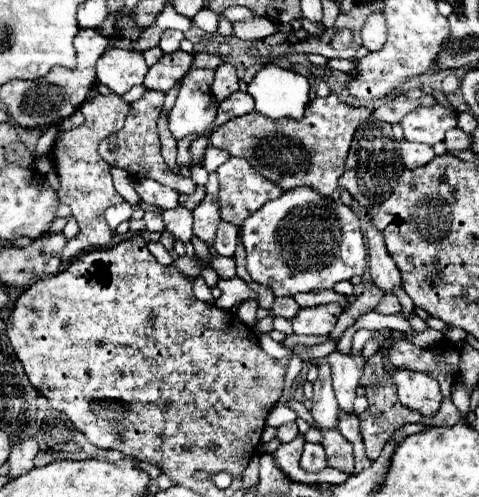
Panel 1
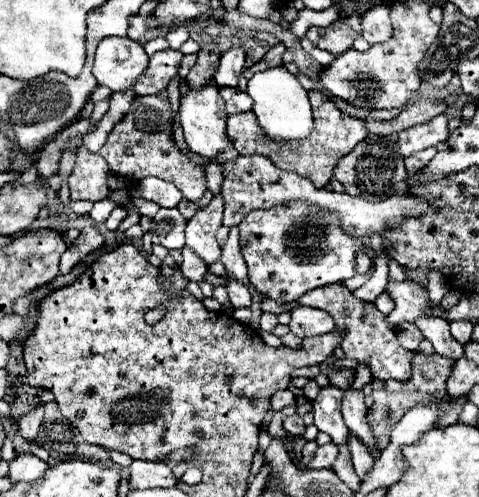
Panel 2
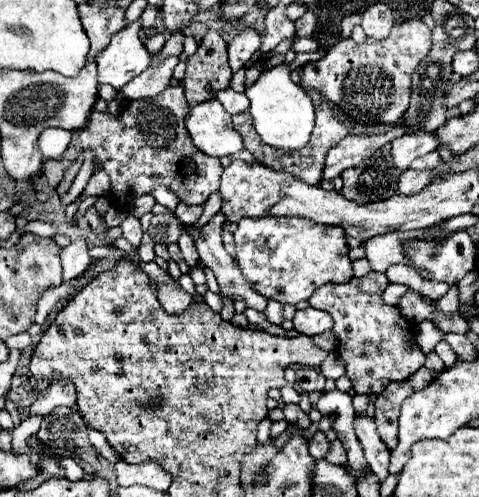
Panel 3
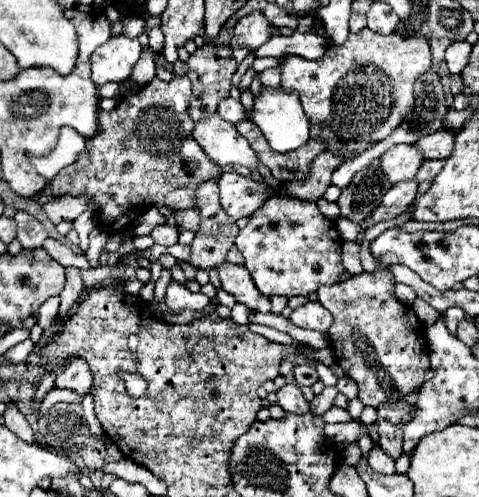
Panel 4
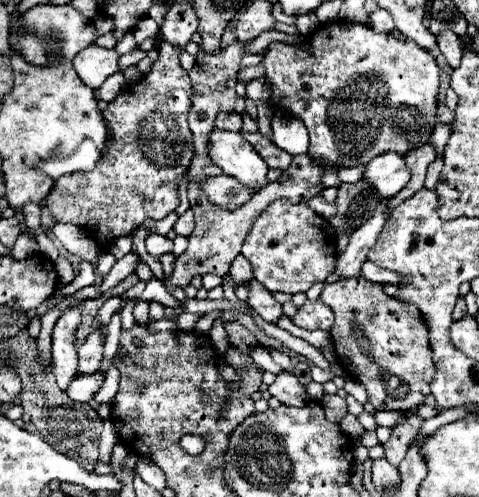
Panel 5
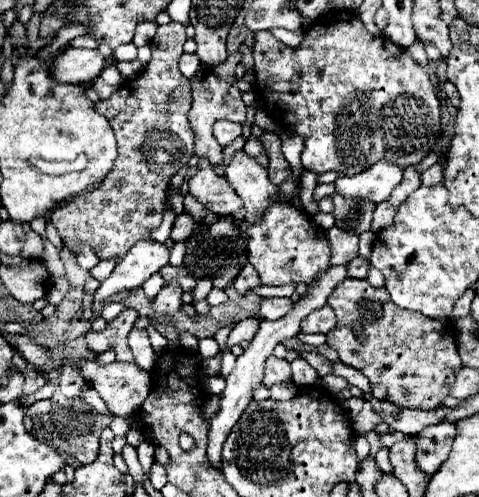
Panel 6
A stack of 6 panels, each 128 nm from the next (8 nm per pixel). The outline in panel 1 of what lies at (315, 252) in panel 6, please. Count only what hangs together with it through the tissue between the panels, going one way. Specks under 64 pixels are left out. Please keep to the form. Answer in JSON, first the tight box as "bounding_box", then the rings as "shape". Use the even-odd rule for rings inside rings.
{"bounding_box":[242,188,366,296],"shape":[[[292,188],[282,192],[280,198],[264,204],[264,208],[244,220],[242,242],[252,280],[268,286],[274,296],[294,296],[298,292],[332,288],[336,282],[360,276],[366,268],[366,242],[356,212],[338,200],[320,196],[316,188]]]}

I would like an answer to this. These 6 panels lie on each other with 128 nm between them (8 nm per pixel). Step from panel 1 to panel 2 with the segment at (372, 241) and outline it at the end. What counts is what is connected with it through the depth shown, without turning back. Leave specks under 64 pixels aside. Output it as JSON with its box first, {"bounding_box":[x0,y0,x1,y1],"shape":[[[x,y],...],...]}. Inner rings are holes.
{"bounding_box":[384,282,430,328],"shape":[[[388,282],[384,292],[388,292],[396,308],[388,316],[388,326],[396,328],[402,320],[414,322],[420,316],[426,316],[430,306],[428,306],[428,292],[420,288],[416,282]]]}

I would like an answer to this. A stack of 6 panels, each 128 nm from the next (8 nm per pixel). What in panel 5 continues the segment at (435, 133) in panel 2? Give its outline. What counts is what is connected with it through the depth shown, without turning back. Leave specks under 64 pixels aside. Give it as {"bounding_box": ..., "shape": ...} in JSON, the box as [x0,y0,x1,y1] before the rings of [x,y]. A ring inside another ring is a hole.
{"bounding_box":[364,152,410,198],"shape":[[[386,152],[376,156],[364,174],[364,180],[368,180],[380,194],[380,198],[390,198],[398,194],[410,180],[410,170],[404,164],[404,156],[396,152]]]}

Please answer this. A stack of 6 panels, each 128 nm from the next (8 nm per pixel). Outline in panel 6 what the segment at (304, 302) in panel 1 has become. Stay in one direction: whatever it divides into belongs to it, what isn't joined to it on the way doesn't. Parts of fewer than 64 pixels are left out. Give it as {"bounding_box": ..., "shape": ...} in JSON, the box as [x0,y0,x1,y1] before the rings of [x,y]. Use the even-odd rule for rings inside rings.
{"bounding_box":[326,278,462,410],"shape":[[[356,278],[342,280],[328,296],[328,306],[336,312],[338,318],[334,330],[326,334],[328,344],[340,354],[340,362],[360,370],[368,378],[372,396],[376,400],[418,410],[432,410],[440,406],[440,402],[448,396],[446,382],[450,382],[452,372],[462,366],[462,360],[456,350],[454,322],[430,320],[422,312],[396,308],[386,288],[372,288],[368,280],[356,280]]]}

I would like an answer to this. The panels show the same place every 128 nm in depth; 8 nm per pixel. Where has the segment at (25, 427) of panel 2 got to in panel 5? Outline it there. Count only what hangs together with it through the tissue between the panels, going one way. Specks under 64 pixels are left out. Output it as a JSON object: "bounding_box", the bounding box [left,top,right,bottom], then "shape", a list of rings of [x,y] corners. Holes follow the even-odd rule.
{"bounding_box":[78,330,102,376],"shape":[[[92,330],[92,334],[86,338],[86,342],[78,348],[78,376],[82,374],[94,374],[100,368],[102,362],[102,338],[98,330]]]}

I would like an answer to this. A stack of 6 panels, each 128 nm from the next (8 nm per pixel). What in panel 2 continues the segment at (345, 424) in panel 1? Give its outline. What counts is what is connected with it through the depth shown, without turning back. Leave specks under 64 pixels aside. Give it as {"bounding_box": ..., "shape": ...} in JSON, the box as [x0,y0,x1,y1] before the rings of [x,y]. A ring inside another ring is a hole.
{"bounding_box":[348,432,374,478],"shape":[[[352,432],[348,434],[348,446],[352,452],[352,462],[354,462],[356,474],[360,478],[364,478],[374,464],[374,456],[368,452],[368,448],[364,448],[364,444],[360,444],[360,440],[356,440],[356,436],[352,436]]]}

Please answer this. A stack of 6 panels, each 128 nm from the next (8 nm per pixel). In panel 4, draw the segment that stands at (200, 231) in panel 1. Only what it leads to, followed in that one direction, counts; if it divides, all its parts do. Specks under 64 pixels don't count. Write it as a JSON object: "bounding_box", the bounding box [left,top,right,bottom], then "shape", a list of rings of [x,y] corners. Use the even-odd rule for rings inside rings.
{"bounding_box":[216,262,270,314],"shape":[[[226,262],[226,264],[220,264],[220,268],[216,270],[218,270],[222,290],[232,294],[236,302],[246,304],[252,312],[264,312],[264,314],[270,312],[270,298],[258,292],[258,288],[252,284],[252,278],[244,266]]]}

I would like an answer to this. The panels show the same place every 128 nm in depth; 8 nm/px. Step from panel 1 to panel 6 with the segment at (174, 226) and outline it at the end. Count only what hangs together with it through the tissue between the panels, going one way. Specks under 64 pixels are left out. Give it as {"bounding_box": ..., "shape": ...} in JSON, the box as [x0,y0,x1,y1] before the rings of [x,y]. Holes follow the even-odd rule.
{"bounding_box":[94,240,168,310],"shape":[[[150,240],[148,244],[134,244],[128,250],[128,256],[120,260],[114,272],[102,282],[102,286],[94,294],[94,308],[98,310],[102,302],[118,292],[134,290],[148,280],[148,276],[156,274],[162,266],[168,264],[168,248],[160,242]]]}

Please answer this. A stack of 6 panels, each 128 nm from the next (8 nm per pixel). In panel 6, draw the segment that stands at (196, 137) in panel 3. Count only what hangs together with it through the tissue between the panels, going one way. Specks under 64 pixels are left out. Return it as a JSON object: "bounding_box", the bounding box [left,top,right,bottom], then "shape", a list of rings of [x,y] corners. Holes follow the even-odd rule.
{"bounding_box":[226,150,278,222],"shape":[[[238,150],[226,166],[226,178],[242,198],[248,222],[260,220],[266,208],[278,202],[274,200],[278,186],[268,180],[266,170],[256,160],[250,160],[244,150]]]}

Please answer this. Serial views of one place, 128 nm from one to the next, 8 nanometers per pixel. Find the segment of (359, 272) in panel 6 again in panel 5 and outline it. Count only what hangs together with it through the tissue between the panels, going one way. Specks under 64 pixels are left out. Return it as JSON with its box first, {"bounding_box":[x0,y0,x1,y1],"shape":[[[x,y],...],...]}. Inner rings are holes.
{"bounding_box":[362,260,400,284],"shape":[[[366,260],[362,264],[362,276],[372,280],[372,282],[382,282],[382,284],[400,284],[400,276],[396,276],[396,272],[388,272],[386,268],[380,268],[376,264],[372,264],[370,260]]]}

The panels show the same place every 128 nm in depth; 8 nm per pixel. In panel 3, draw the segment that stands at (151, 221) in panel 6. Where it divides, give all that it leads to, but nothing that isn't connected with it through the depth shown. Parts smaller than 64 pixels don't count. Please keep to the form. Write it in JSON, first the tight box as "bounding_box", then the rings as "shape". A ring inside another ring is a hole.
{"bounding_box":[42,86,222,204],"shape":[[[170,86],[162,94],[152,96],[152,98],[140,98],[132,100],[126,104],[126,108],[118,116],[110,116],[106,112],[92,112],[88,116],[88,124],[82,130],[72,132],[72,142],[68,150],[62,154],[60,160],[46,160],[42,164],[42,174],[46,176],[48,184],[56,188],[62,180],[64,170],[74,162],[78,152],[84,152],[92,148],[96,152],[96,158],[102,160],[102,168],[110,174],[112,182],[112,194],[116,196],[118,202],[132,202],[140,194],[152,192],[154,186],[164,184],[176,192],[176,196],[184,204],[204,204],[212,192],[220,188],[220,176],[222,176],[222,166],[220,160],[204,156],[194,144],[192,138],[188,136],[188,130],[184,126],[184,118],[188,116],[188,102],[184,98],[184,88],[182,86]]]}

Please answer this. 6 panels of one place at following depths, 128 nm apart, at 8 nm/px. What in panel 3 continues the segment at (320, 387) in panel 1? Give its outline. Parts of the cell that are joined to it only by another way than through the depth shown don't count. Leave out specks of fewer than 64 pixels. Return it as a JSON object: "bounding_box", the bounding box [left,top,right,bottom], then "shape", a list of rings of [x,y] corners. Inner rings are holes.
{"bounding_box":[316,390,368,476],"shape":[[[330,390],[320,396],[316,408],[320,410],[322,416],[334,416],[332,430],[338,434],[338,440],[342,442],[342,446],[348,454],[348,462],[356,470],[356,476],[362,476],[364,470],[368,468],[368,464],[366,464],[364,452],[360,448],[360,442],[354,434],[354,428],[352,428],[352,422],[354,422],[352,396],[346,392],[340,392],[340,390]]]}

